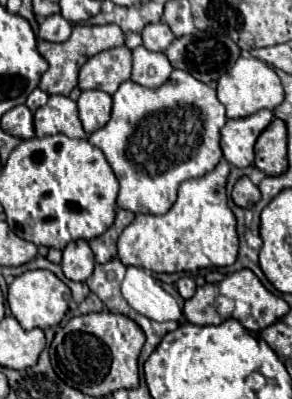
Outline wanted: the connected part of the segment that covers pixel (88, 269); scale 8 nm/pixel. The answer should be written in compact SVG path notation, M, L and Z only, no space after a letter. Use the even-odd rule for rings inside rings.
M86 241L68 243L62 257L62 271L70 281L86 281L94 271L94 255Z

